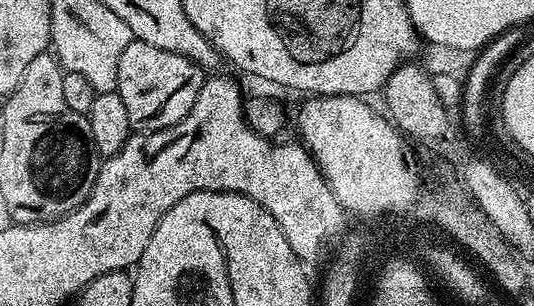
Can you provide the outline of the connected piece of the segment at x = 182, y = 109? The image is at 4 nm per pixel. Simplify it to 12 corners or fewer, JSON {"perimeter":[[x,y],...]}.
{"perimeter":[[132,38],[115,86],[132,128],[176,127],[204,68]]}

